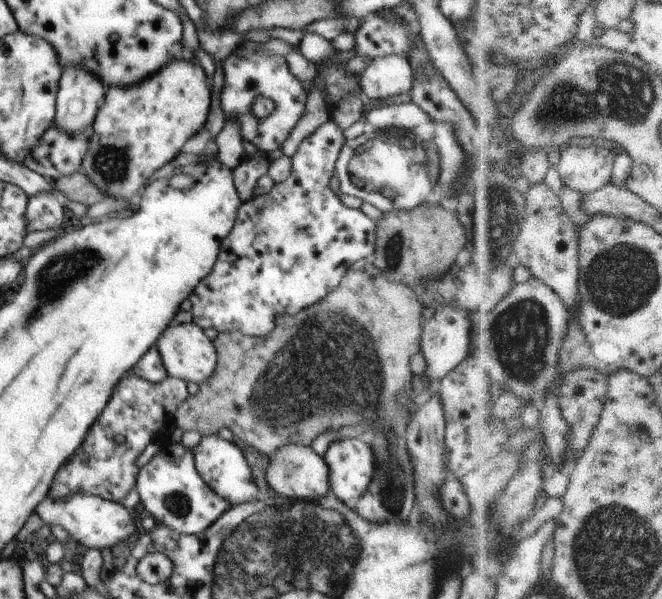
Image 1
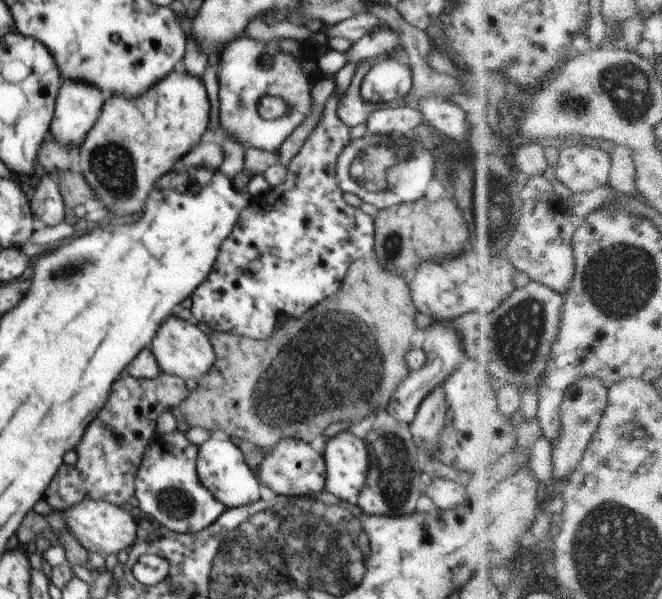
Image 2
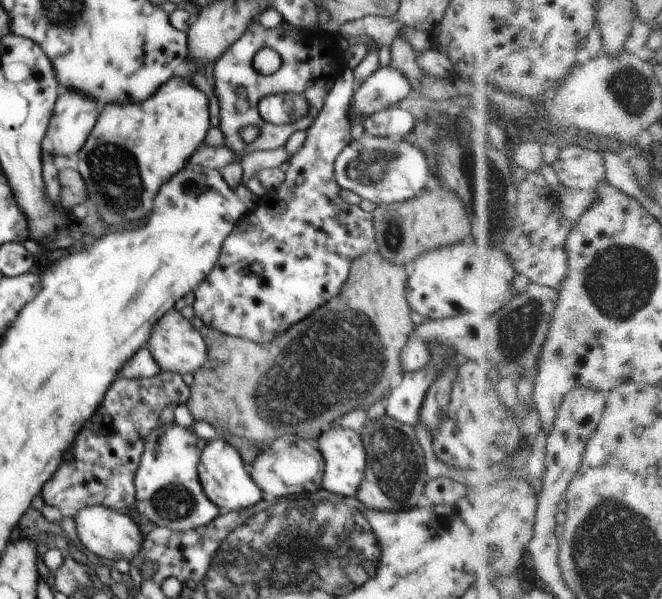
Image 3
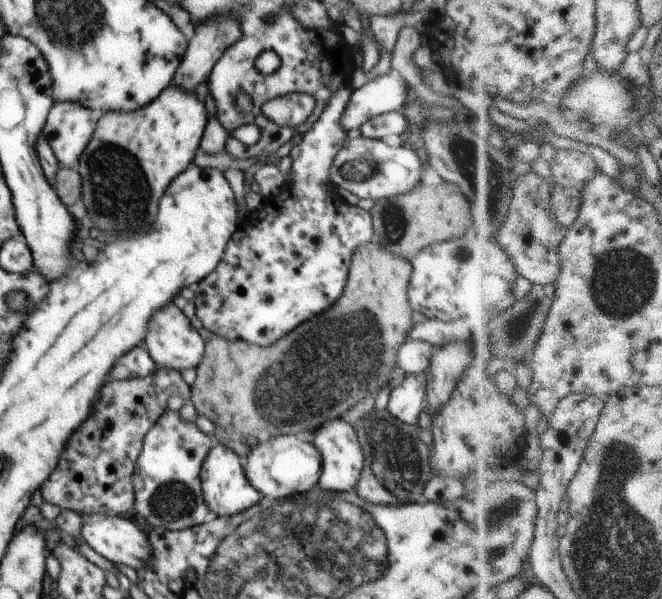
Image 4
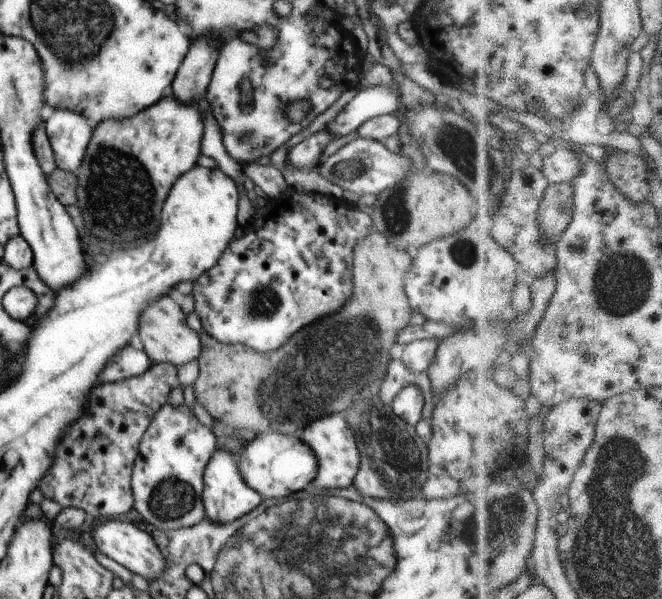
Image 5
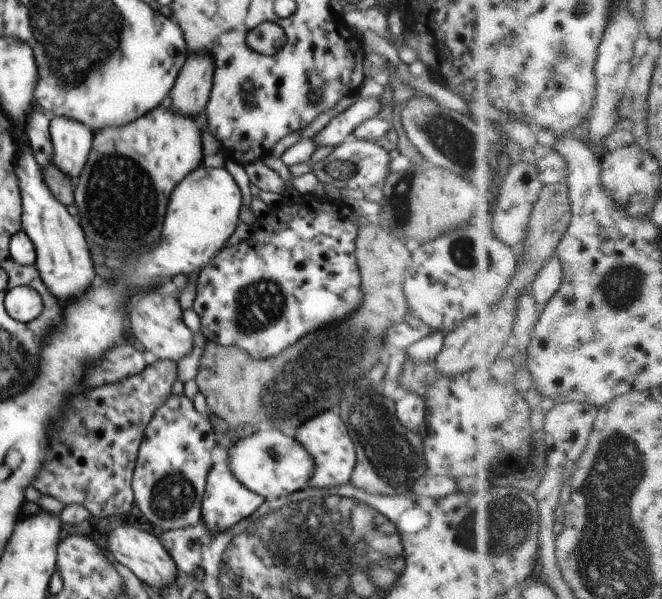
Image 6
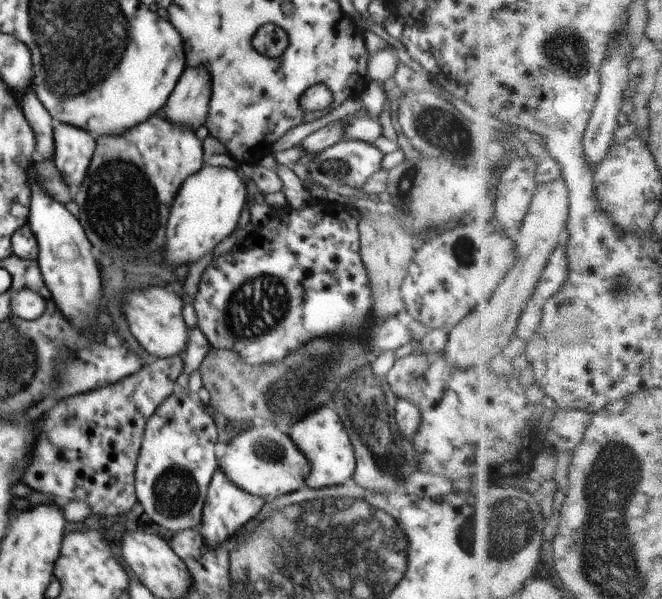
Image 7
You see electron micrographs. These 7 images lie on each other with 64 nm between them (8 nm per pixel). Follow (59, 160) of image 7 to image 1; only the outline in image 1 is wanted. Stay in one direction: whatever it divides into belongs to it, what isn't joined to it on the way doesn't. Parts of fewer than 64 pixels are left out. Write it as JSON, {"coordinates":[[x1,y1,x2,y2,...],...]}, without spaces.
{"coordinates":[[78,66,62,67,55,99,56,126,66,134,90,134,94,118,104,103,106,88]]}

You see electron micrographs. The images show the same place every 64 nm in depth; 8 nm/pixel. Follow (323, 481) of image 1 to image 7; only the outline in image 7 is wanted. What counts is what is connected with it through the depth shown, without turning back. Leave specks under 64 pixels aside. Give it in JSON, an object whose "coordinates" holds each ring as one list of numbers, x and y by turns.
{"coordinates":[[276,424,252,425,241,430,227,444,220,468,238,488,266,501,304,487,310,472,308,458]]}

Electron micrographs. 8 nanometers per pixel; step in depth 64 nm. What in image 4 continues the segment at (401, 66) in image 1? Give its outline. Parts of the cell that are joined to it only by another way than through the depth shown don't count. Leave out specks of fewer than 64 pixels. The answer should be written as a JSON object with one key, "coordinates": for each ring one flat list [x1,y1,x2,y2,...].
{"coordinates":[[398,74,377,76,364,86,353,89,342,112,342,128,347,132,386,112,401,110,407,102,408,86]]}

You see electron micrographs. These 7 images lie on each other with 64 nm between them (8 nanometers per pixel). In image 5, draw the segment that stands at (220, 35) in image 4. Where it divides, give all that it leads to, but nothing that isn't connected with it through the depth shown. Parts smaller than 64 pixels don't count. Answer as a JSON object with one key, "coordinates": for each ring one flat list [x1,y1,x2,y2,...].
{"coordinates":[[202,38,196,42,191,40,189,43,190,49,172,82,174,96,182,104,194,104,207,92,220,46,214,38]]}

